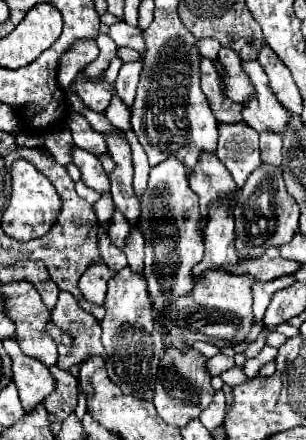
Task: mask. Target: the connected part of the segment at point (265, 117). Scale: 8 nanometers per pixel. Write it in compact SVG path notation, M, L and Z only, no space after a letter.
M246 61L242 63L242 69L254 87L254 95L242 103L242 119L256 131L272 129L276 133L282 133L288 125L290 113L274 97L262 65L258 61Z

